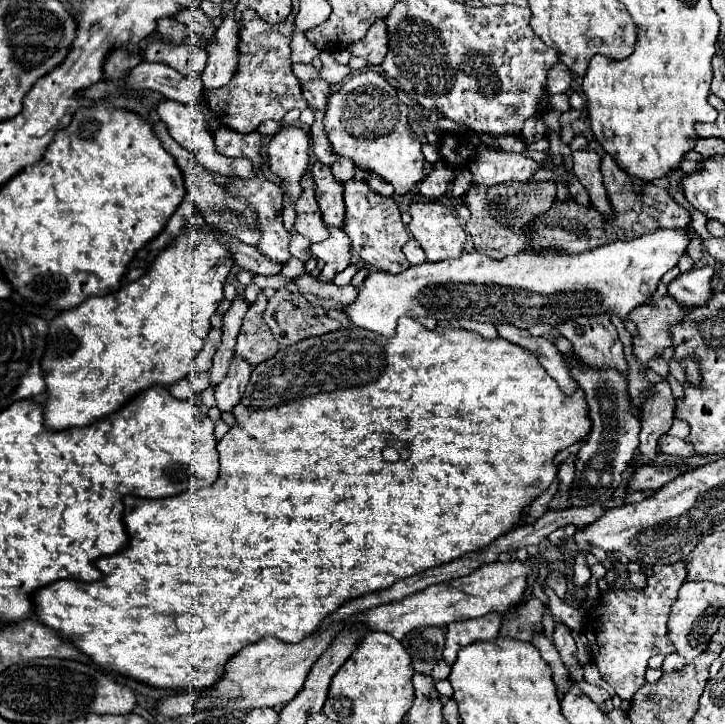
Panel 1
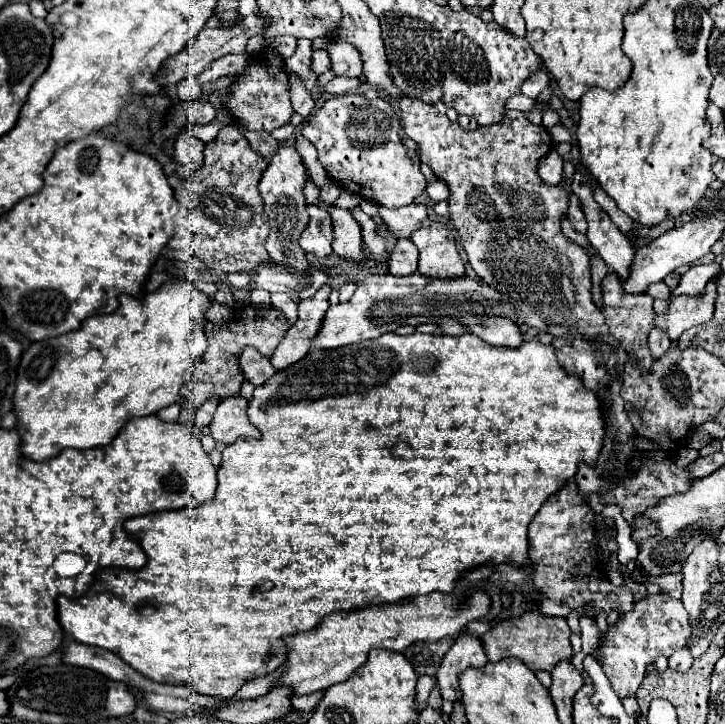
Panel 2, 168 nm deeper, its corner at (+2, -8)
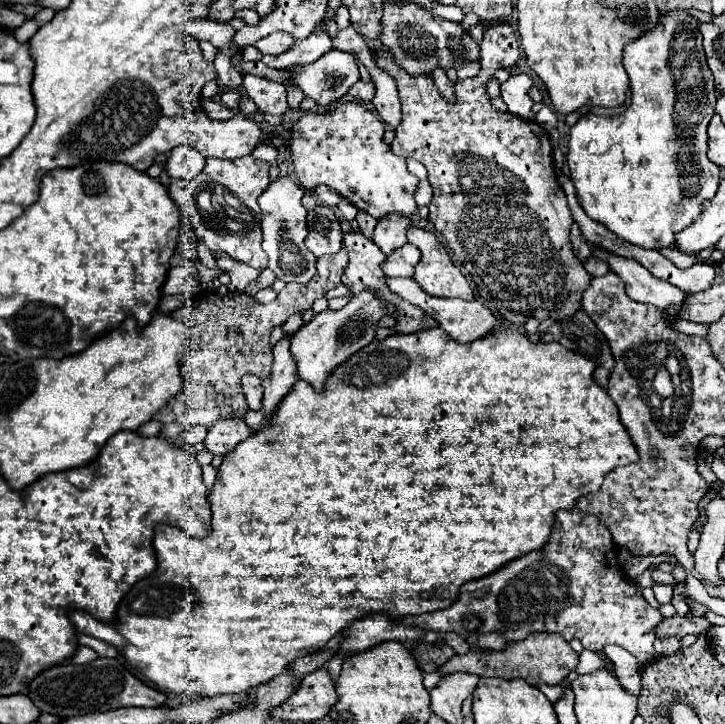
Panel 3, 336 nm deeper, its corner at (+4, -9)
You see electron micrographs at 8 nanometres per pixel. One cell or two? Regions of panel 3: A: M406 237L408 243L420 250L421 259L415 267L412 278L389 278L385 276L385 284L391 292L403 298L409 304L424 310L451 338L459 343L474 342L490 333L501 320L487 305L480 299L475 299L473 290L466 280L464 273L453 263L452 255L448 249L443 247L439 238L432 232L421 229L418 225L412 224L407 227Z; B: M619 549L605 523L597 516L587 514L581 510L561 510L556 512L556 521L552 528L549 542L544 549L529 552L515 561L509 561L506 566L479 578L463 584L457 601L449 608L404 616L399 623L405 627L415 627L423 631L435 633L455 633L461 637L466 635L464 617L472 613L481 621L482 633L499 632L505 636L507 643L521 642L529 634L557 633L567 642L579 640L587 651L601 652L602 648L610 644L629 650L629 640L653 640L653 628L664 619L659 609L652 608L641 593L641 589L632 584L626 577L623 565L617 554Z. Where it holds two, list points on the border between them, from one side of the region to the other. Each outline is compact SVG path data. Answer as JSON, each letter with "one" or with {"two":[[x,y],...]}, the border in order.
{"A":{"two":[[412,278],[422,289],[431,295],[444,298],[474,299]]},"B":"one"}

